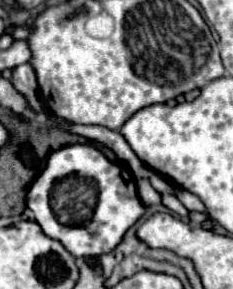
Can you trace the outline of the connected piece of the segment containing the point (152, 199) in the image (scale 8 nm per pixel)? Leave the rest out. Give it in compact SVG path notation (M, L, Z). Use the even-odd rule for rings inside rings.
M147 179L137 181L137 191L139 191L139 197L145 205L159 205L161 203L161 195L151 187L151 183Z

